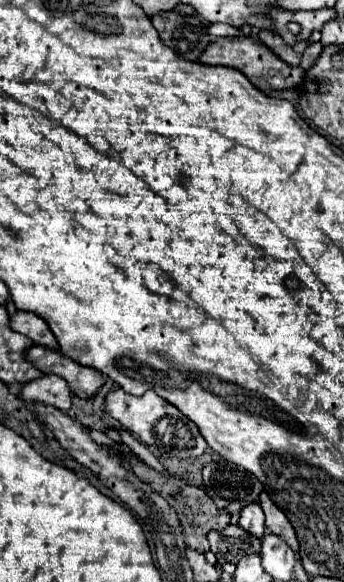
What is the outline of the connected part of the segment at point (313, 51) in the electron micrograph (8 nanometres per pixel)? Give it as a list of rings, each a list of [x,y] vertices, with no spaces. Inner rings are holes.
[[[311,43],[311,45],[303,51],[303,61],[301,61],[301,67],[303,67],[305,71],[313,67],[313,63],[317,61],[317,57],[321,55],[321,49],[323,49],[323,45],[321,45],[321,43]]]

